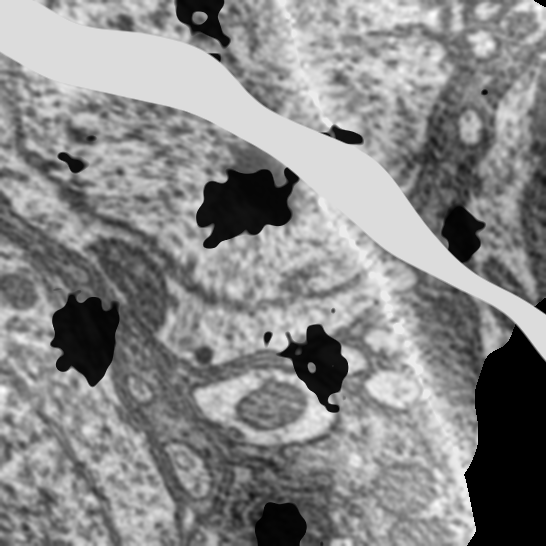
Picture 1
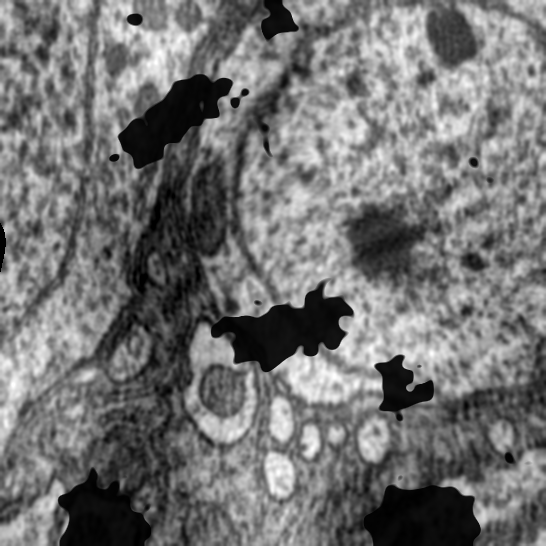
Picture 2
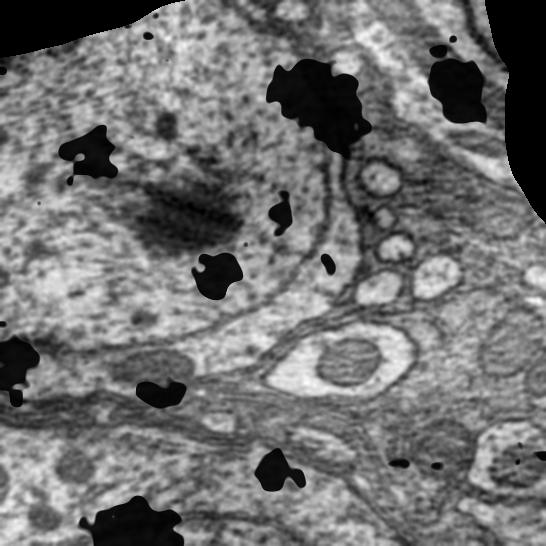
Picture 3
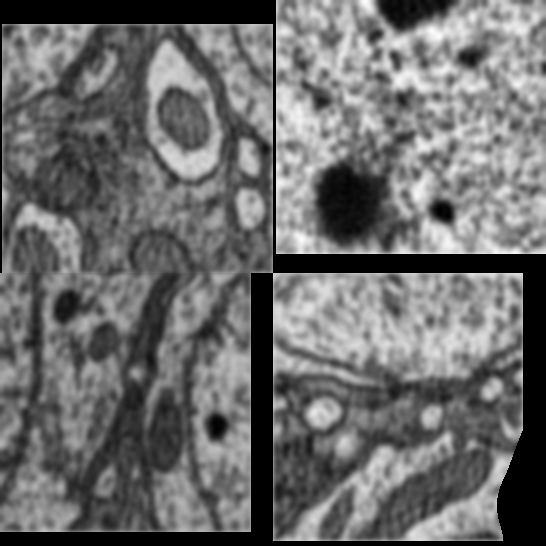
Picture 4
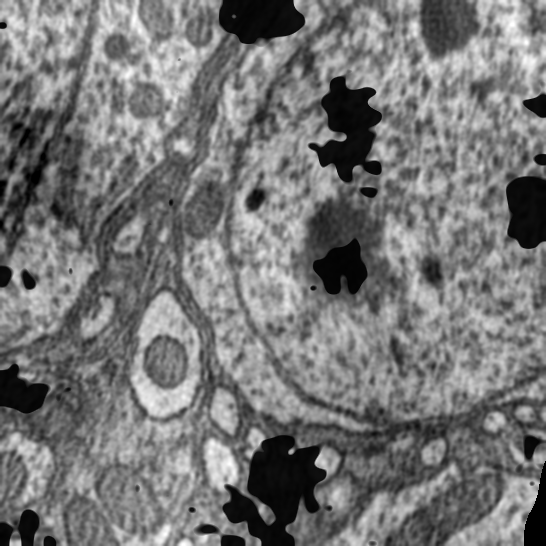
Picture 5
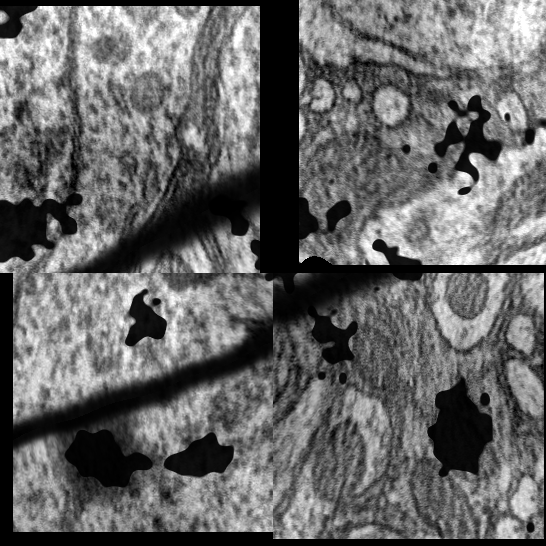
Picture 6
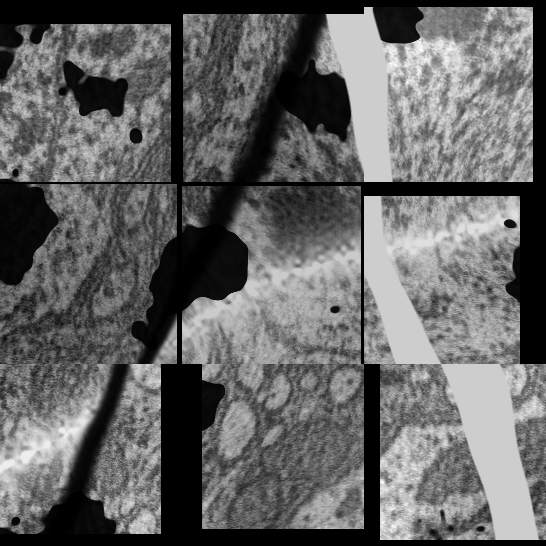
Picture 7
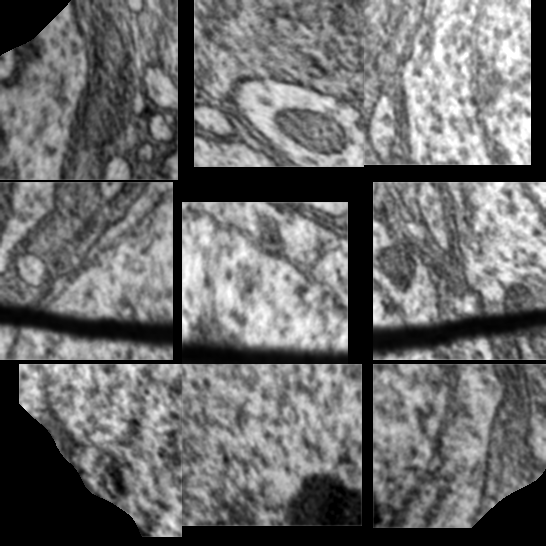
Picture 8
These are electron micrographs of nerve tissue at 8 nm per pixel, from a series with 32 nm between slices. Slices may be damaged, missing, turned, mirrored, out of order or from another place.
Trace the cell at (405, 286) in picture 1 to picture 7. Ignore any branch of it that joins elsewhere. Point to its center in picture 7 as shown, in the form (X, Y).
(345, 383)

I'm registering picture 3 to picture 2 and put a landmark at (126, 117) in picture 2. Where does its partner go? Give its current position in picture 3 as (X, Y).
(93, 489)

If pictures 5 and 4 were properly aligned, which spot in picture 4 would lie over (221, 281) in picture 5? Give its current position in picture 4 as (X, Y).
(197, 517)

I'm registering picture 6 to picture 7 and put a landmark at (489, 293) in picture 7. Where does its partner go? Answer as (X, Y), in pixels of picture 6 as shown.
(249, 516)

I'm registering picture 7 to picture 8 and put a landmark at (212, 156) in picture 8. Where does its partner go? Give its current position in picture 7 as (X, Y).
(263, 357)

